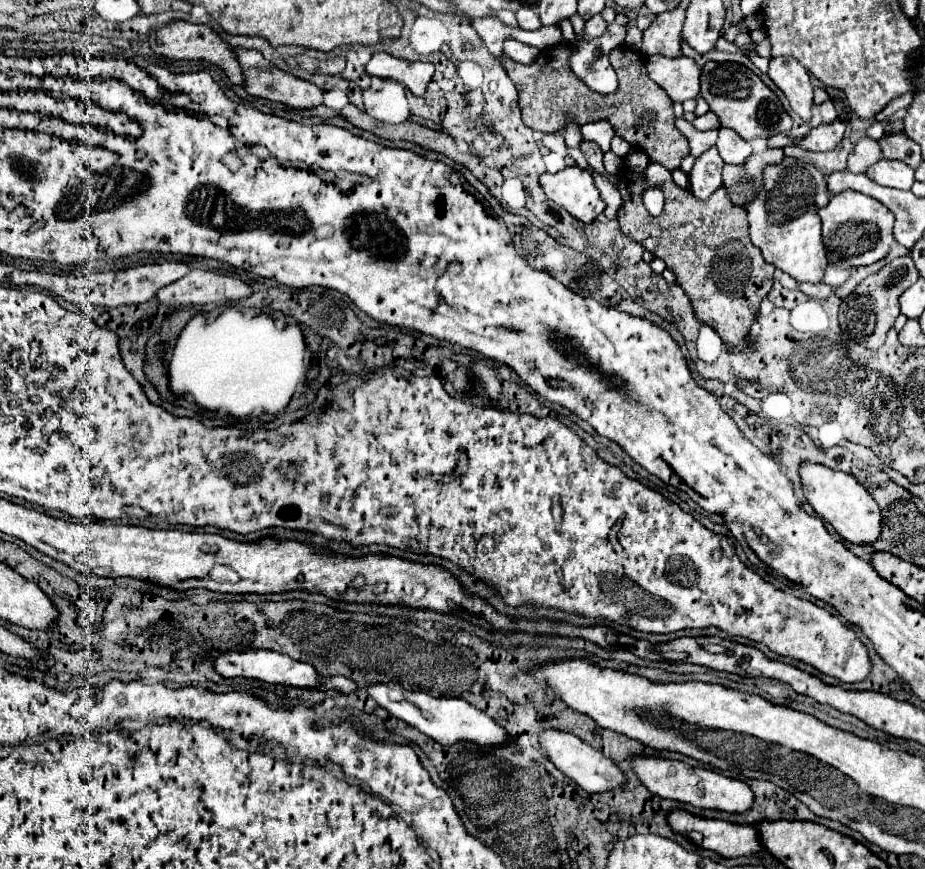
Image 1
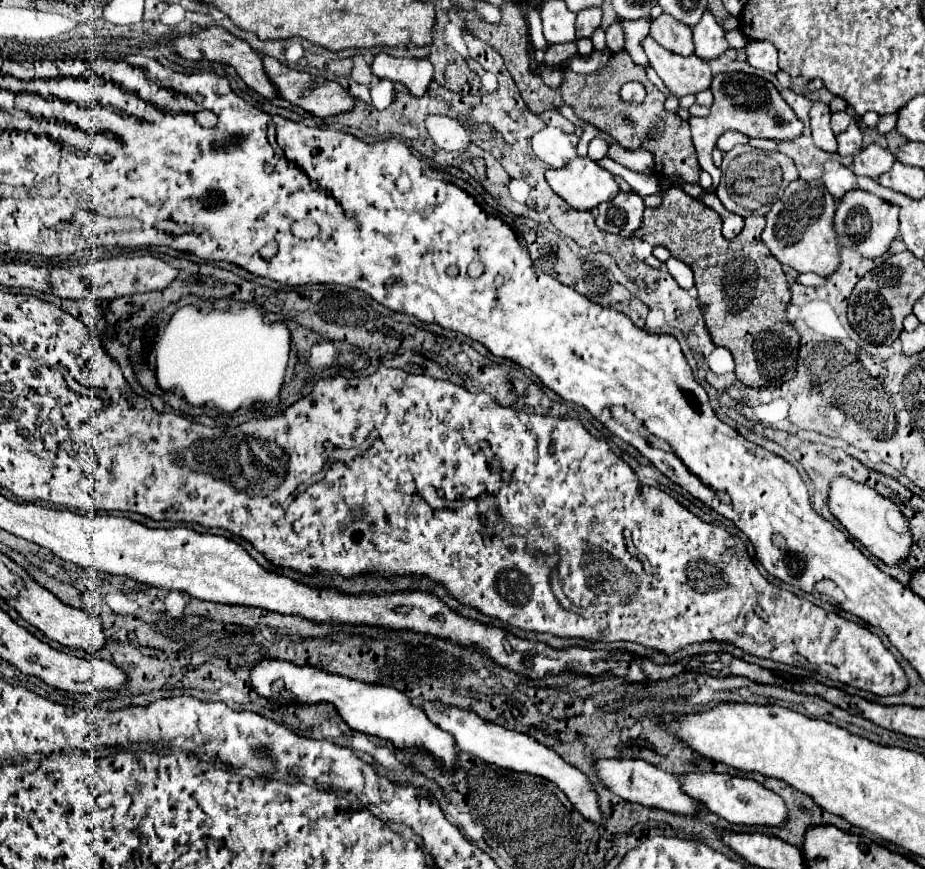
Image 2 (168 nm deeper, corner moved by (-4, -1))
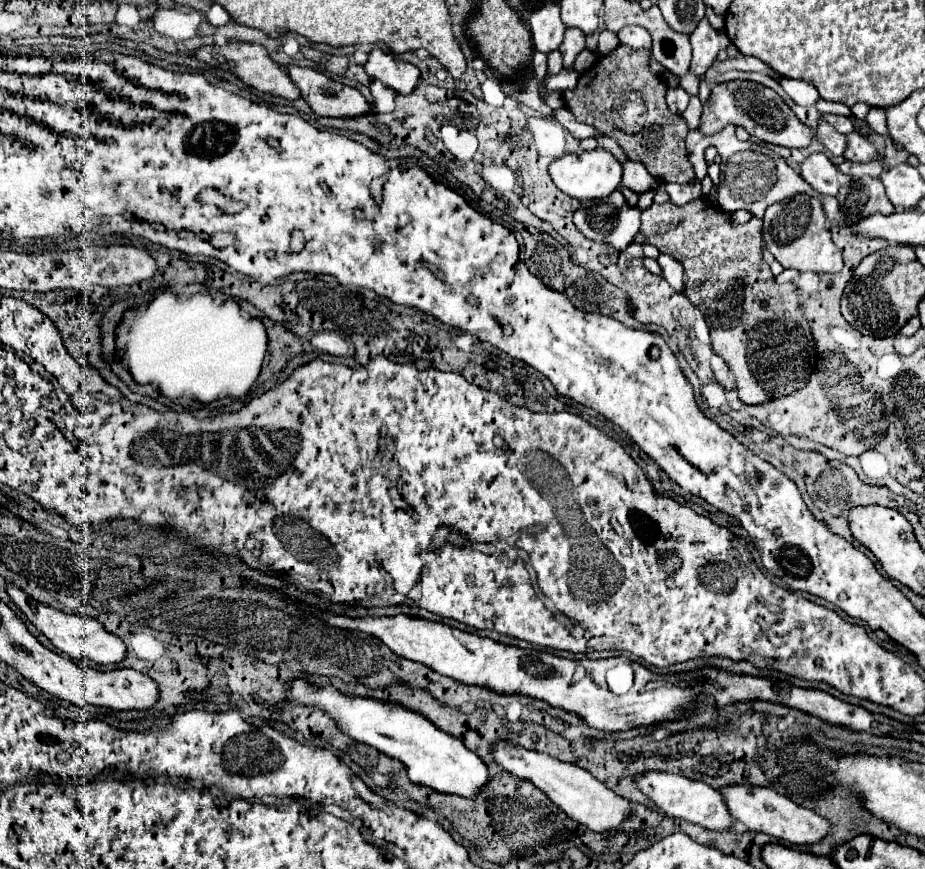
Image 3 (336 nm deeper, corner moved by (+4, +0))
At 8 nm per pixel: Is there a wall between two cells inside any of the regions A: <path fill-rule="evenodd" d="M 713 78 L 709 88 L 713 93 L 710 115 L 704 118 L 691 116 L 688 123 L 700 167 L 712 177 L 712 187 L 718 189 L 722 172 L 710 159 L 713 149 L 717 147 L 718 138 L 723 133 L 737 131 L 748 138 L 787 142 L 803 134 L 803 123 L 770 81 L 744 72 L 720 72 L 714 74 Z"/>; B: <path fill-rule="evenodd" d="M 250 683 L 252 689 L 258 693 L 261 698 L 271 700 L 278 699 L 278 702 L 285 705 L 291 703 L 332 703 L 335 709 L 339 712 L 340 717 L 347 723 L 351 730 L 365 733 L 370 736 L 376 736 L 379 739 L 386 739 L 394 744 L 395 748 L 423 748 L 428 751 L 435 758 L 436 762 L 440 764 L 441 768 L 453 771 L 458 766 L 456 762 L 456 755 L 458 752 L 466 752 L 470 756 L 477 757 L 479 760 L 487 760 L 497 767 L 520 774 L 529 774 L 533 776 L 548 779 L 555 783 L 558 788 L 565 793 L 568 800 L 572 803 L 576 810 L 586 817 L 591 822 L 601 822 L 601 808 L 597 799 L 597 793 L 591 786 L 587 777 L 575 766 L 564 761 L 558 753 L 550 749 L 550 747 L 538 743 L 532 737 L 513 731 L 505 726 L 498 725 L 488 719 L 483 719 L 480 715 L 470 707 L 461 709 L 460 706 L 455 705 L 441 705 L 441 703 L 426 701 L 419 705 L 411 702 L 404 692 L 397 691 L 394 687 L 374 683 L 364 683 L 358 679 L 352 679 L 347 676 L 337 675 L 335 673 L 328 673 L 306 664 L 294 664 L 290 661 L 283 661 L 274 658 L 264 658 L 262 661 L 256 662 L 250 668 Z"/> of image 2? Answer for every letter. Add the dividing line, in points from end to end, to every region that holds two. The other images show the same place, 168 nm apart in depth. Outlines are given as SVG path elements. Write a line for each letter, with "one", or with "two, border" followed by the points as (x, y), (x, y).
A: one
B: two, border (418, 705), (434, 724), (437, 724), (452, 738), (458, 751)

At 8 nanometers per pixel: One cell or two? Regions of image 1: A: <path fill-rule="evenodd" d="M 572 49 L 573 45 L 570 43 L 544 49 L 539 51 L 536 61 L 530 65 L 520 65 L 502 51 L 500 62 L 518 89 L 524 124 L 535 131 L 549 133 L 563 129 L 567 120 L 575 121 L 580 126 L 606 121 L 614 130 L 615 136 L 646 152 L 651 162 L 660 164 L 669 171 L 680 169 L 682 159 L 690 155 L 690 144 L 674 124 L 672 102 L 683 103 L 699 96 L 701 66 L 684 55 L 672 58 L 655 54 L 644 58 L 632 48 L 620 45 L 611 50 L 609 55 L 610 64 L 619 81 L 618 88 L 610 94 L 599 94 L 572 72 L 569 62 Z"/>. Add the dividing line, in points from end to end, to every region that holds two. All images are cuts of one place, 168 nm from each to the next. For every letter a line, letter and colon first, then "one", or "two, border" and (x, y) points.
A: two, border (646, 58), (644, 62), (647, 74), (664, 90), (672, 101)

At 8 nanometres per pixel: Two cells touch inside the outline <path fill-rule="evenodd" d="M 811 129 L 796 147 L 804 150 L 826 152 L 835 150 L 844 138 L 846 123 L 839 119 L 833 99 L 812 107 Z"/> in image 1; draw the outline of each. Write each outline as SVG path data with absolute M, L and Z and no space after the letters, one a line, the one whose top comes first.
M828 99L820 105L812 107L812 119L808 124L810 127L820 126L821 124L831 124L839 119L833 99Z
M836 119L831 124L811 127L808 133L802 137L801 142L795 145L810 151L832 151L838 147L838 143L844 138L844 132L846 132L846 123Z

